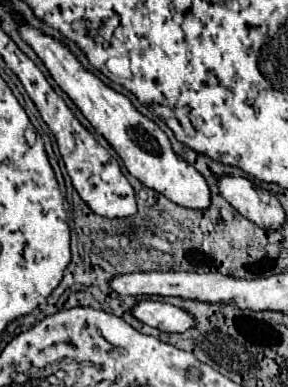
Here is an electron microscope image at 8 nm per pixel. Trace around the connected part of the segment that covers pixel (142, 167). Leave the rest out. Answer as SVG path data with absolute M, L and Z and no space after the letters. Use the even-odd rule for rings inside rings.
M19 26L21 38L35 50L35 54L41 58L41 62L47 66L51 78L57 82L57 86L75 102L75 106L81 110L81 114L91 122L91 126L113 146L113 150L121 156L125 168L129 174L133 174L141 184L153 188L155 192L163 194L165 198L173 200L179 206L191 208L191 210L205 210L211 204L211 192L205 182L205 178L185 160L177 158L169 138L165 132L149 118L139 114L135 106L125 98L123 94L115 92L107 84L103 84L95 74L87 72L75 56L57 40L43 36L31 26Z

